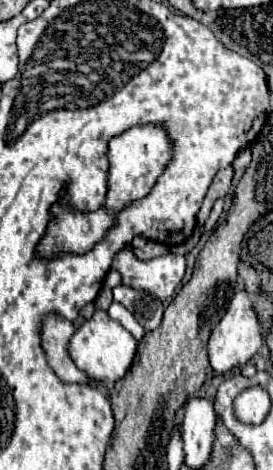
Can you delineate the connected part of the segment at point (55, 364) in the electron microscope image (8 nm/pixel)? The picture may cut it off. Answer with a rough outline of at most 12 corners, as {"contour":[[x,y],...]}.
{"contour":[[48,313],[42,349],[48,365],[66,383],[88,383],[68,357],[72,321]]}

